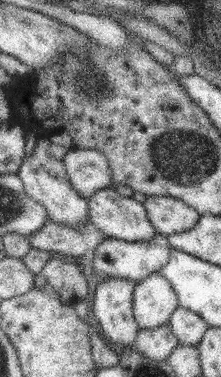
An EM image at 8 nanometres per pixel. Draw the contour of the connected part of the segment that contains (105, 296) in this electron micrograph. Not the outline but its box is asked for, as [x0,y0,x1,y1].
[93,277,140,349]

